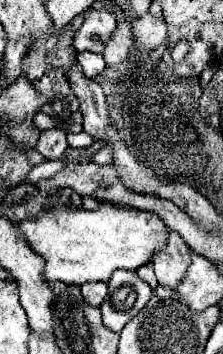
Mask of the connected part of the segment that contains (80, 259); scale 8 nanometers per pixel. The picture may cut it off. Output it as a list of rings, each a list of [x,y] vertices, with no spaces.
[[[101,203],[97,211],[87,209],[45,209],[37,219],[27,219],[19,223],[19,231],[29,239],[29,245],[35,253],[45,259],[45,277],[47,281],[63,281],[69,285],[83,285],[87,281],[109,281],[115,269],[135,271],[141,265],[153,259],[153,253],[165,247],[167,227],[157,217],[157,213],[137,211],[117,207],[113,203]]]

